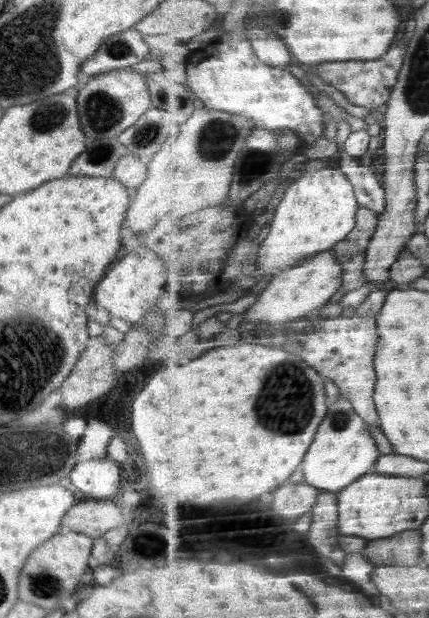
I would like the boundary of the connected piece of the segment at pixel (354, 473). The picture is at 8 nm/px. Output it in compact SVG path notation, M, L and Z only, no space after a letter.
M340 395L338 402L328 410L328 416L320 425L312 448L299 467L305 475L305 481L321 491L339 493L355 481L361 480L361 477L367 476L382 456L369 428L365 418L355 411L352 401Z

